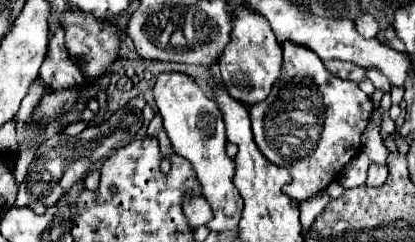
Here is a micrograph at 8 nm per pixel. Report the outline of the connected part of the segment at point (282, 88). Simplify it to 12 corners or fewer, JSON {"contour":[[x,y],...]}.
{"contour":[[313,51],[249,109],[259,151],[299,203],[361,151],[373,103]]}

